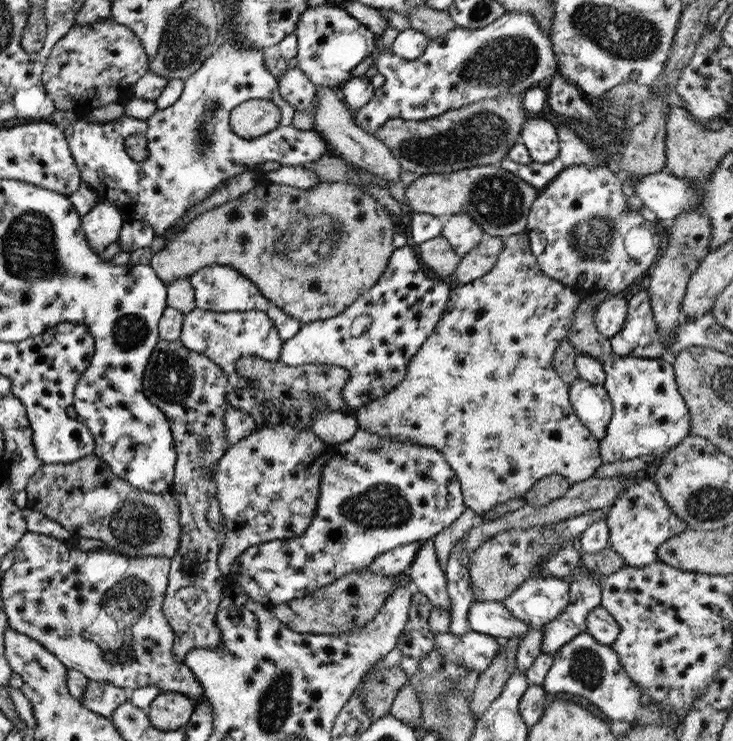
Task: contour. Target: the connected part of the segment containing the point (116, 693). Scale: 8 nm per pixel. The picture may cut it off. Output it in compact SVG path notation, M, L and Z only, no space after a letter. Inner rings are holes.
M88 681L81 703L91 710L110 718L111 714L128 700L122 688L102 681Z

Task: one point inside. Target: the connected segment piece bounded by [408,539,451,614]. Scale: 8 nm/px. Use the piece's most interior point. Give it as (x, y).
(428, 577)

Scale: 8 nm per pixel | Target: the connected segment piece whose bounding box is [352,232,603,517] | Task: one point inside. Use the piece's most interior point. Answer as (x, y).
(482, 390)

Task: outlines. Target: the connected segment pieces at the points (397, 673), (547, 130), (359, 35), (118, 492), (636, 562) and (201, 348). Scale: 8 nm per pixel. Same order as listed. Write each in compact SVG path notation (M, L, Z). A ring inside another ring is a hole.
M376 663L364 675L356 689L363 694L365 712L372 721L389 714L399 689L409 680L400 664L380 668Z
M543 116L527 119L522 127L520 141L527 146L533 163L552 163L560 152L557 128Z
M327 2L318 8L306 8L295 30L297 36L298 68L317 87L340 87L351 78L351 72L365 58L374 55L375 34L348 12L339 7L339 2Z
M94 453L66 464L42 464L26 486L28 504L32 510L59 522L73 538L96 538L108 548L126 556L162 556L172 558L182 534L179 506L169 493L153 494L131 486L116 476L112 469Z
M637 478L625 486L620 498L607 508L606 524L610 546L625 560L626 566L643 567L658 562L658 547L669 538L687 531L688 525L664 503L660 489L653 479Z
M196 307L192 312L184 315L181 328L181 341L193 351L198 354L204 354L206 358L212 359L212 362L218 366L229 378L229 389L246 390L250 385L239 381L238 375L234 370L236 360L242 359L244 356L258 357L264 360L278 361L281 357L281 348L283 340L279 337L274 323L269 320L268 315L262 311L245 311L234 313L212 312L209 310L202 310Z

